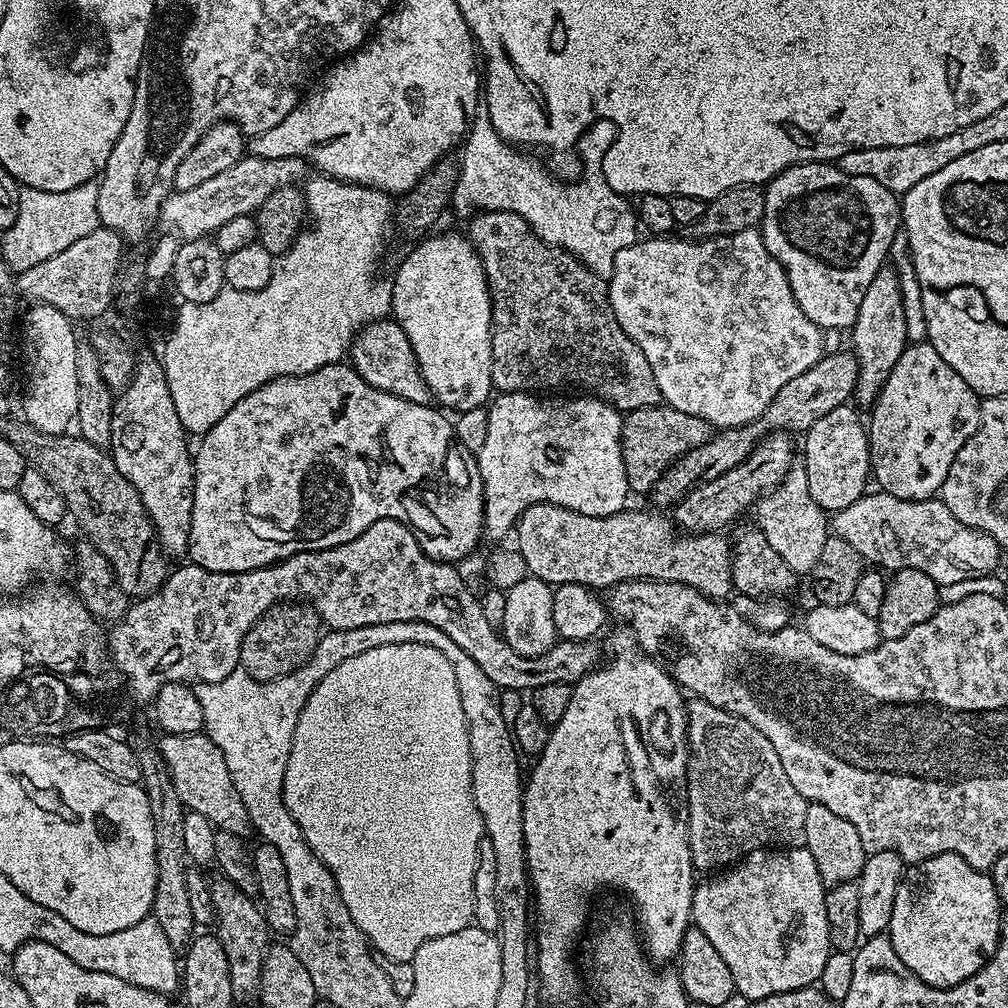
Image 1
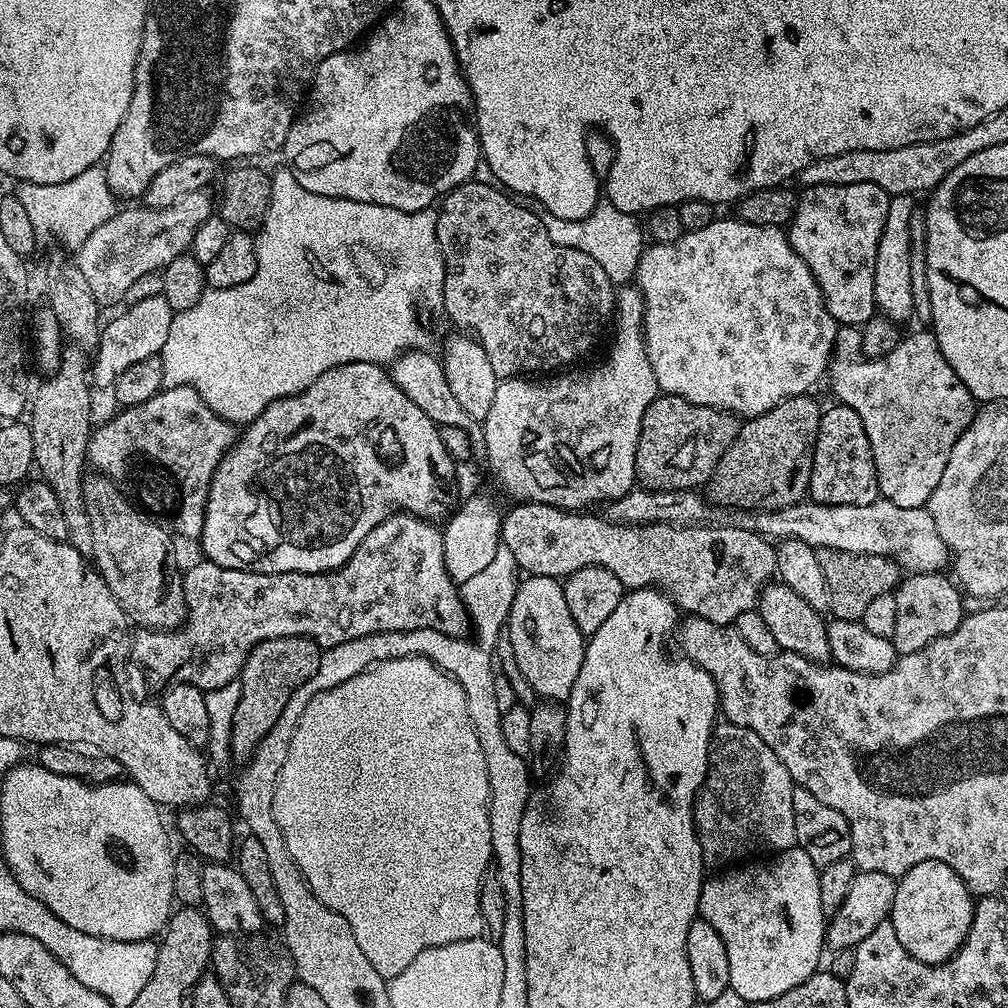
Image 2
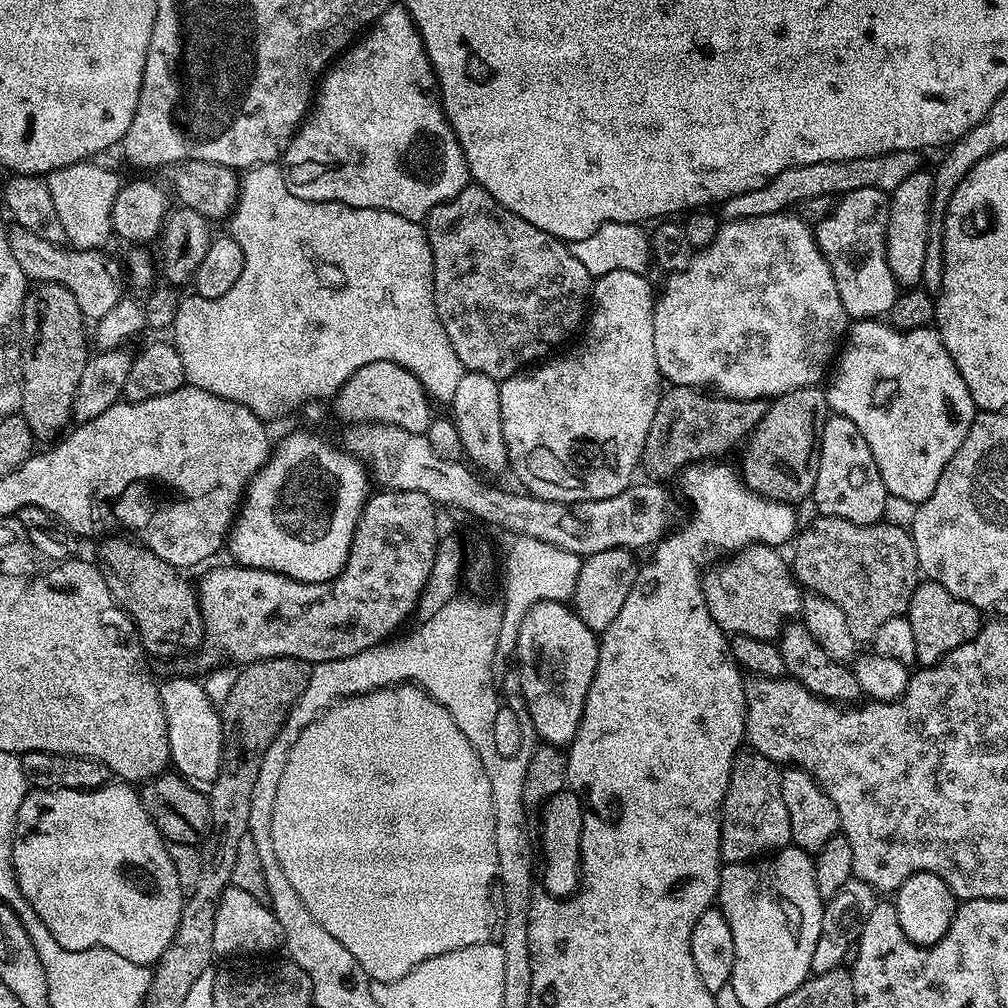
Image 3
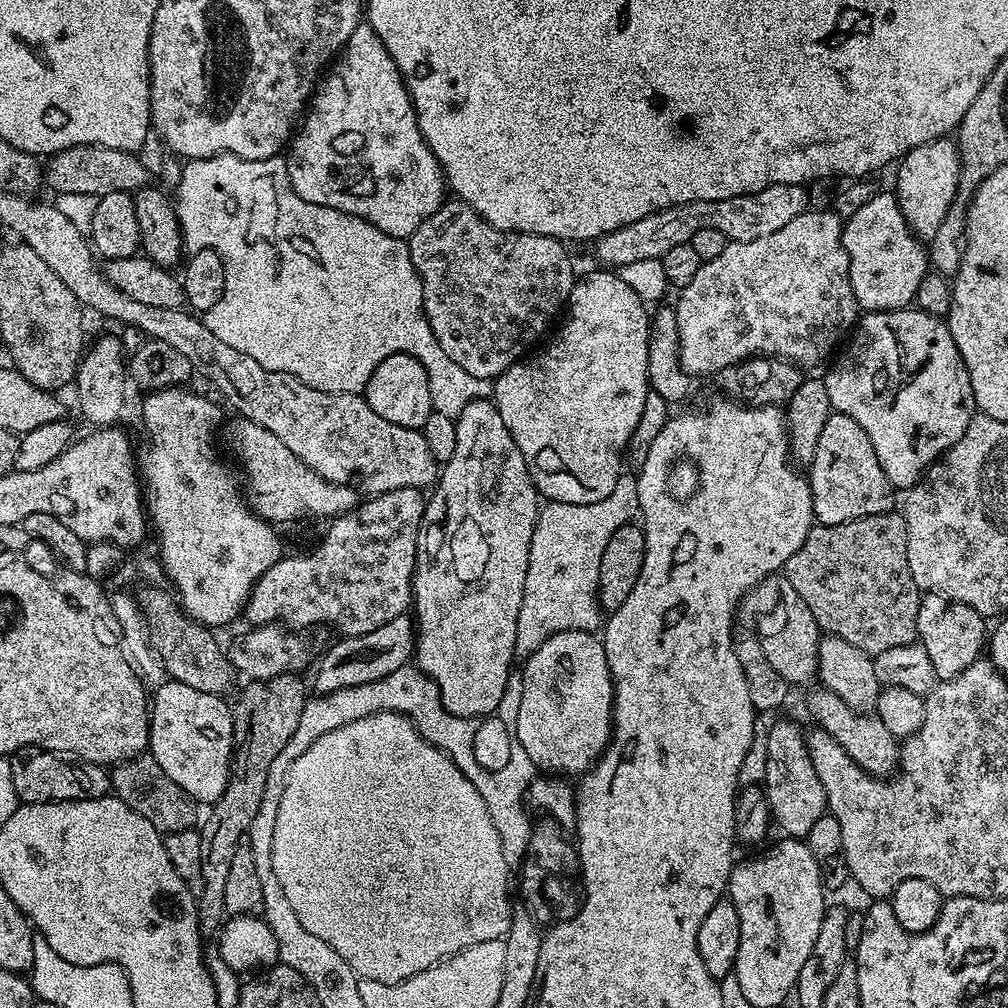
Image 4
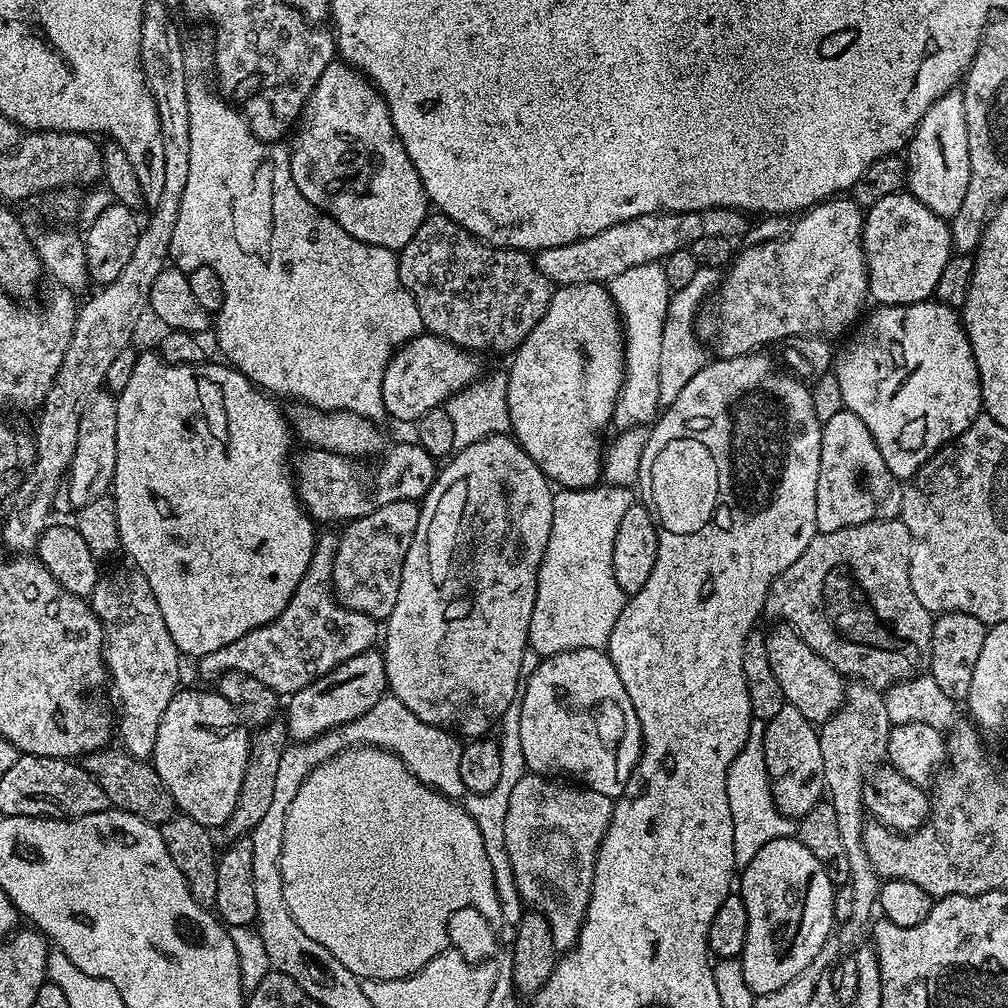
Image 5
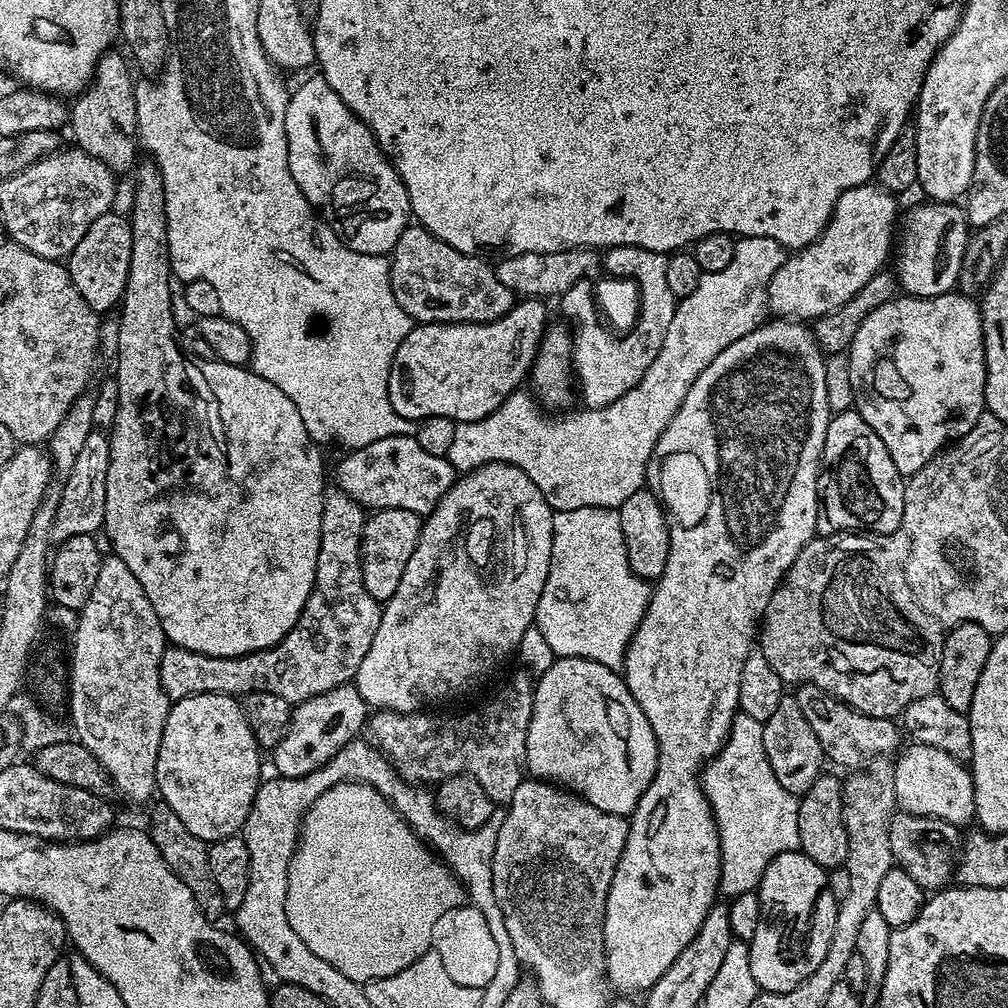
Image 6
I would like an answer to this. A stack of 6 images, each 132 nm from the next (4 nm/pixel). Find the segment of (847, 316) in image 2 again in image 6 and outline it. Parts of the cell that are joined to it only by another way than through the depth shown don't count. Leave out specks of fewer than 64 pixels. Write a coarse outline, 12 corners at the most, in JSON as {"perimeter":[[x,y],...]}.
{"perimeter":[[923,202],[899,229],[896,283],[930,298],[957,287],[970,225]]}

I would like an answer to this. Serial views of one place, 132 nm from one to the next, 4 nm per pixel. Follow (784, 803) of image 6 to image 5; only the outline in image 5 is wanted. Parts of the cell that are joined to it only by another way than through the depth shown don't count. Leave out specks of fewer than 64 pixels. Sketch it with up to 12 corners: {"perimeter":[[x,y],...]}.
{"perimeter":[[753,719],[726,778],[740,866],[766,842],[792,836],[776,809]]}

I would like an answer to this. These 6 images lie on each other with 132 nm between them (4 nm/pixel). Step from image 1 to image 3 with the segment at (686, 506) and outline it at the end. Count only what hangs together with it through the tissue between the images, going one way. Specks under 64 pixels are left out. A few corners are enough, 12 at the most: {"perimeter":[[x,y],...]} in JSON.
{"perimeter":[[820,386],[775,397],[738,471],[799,505],[818,478],[830,409]]}

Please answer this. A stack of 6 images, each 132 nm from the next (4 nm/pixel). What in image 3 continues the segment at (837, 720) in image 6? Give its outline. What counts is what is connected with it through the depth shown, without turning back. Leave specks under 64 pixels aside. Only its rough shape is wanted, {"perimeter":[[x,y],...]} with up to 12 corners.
{"perimeter":[[752,544],[703,573],[732,636],[779,641],[802,612],[785,553]]}

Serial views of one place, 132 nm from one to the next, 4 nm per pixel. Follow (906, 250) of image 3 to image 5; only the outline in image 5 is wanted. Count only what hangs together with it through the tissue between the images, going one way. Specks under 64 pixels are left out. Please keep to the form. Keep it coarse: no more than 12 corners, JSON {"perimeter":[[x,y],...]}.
{"perimeter":[[963,91],[929,106],[908,142],[907,191],[958,214],[970,186]]}

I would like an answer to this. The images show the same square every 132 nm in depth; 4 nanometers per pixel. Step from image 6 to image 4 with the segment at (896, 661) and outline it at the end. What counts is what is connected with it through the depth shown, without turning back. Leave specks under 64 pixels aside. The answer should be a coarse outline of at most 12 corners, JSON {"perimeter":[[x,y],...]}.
{"perimeter":[[893,510],[816,524],[783,566],[821,633],[917,639]]}

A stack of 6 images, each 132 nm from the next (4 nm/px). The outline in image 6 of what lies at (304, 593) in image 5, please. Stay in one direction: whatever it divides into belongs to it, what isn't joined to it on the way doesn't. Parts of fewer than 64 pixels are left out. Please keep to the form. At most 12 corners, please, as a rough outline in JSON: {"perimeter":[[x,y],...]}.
{"perimeter":[[324,497],[310,598],[272,648],[165,647],[162,690],[292,705],[355,677],[382,611],[366,509]]}

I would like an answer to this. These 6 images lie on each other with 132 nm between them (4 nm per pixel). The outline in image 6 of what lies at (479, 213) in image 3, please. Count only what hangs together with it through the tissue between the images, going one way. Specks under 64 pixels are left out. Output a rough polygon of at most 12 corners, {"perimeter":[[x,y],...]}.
{"perimeter":[[405,228],[398,306],[422,324],[488,324],[513,308],[495,267]]}

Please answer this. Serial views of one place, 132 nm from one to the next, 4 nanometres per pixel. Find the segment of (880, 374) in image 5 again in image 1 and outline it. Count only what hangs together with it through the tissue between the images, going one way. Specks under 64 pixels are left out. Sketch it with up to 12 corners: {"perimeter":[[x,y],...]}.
{"perimeter":[[909,343],[867,421],[871,475],[931,500],[982,400]]}

